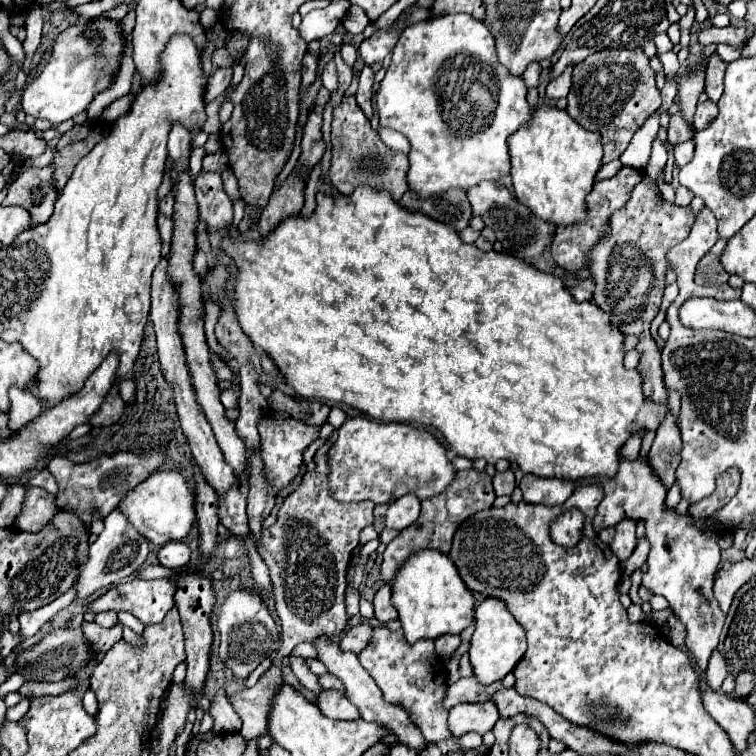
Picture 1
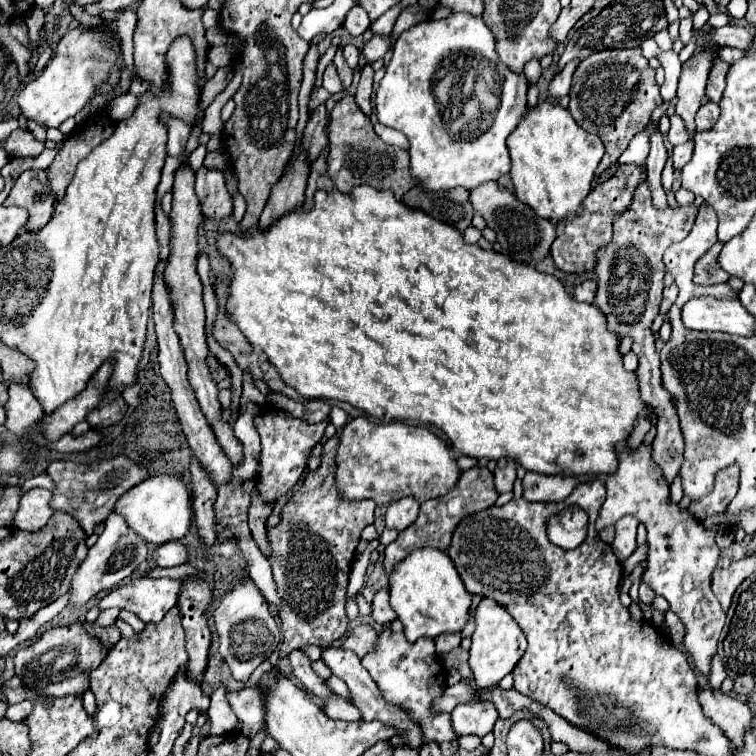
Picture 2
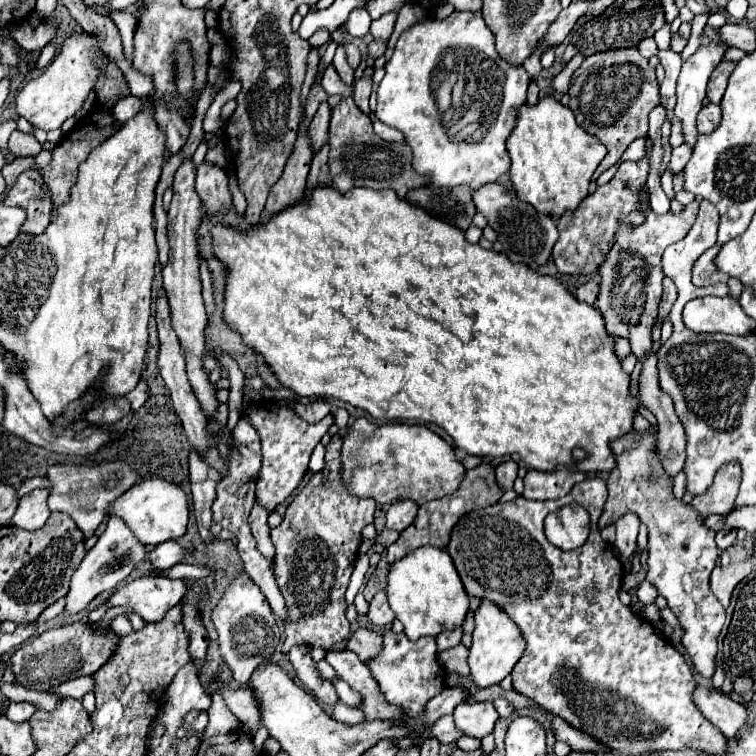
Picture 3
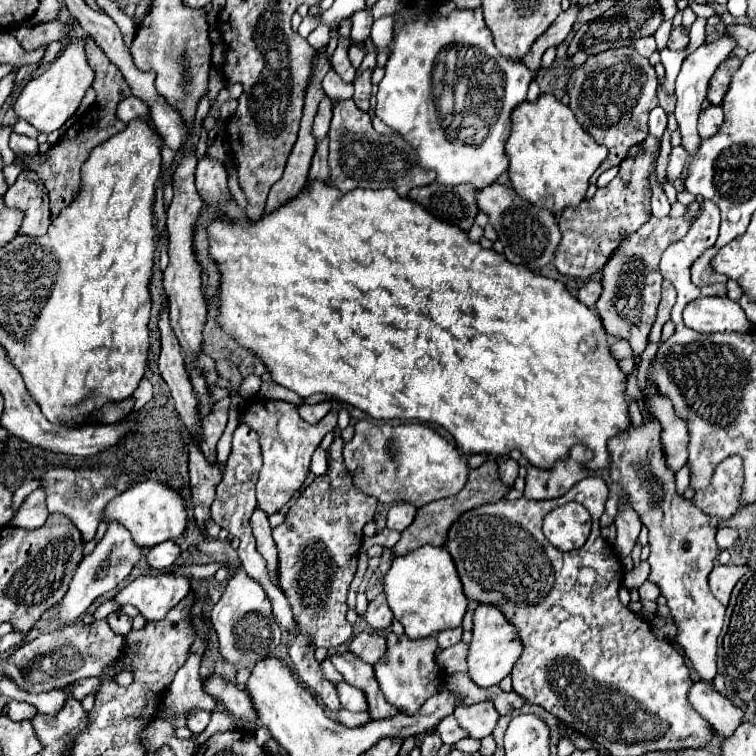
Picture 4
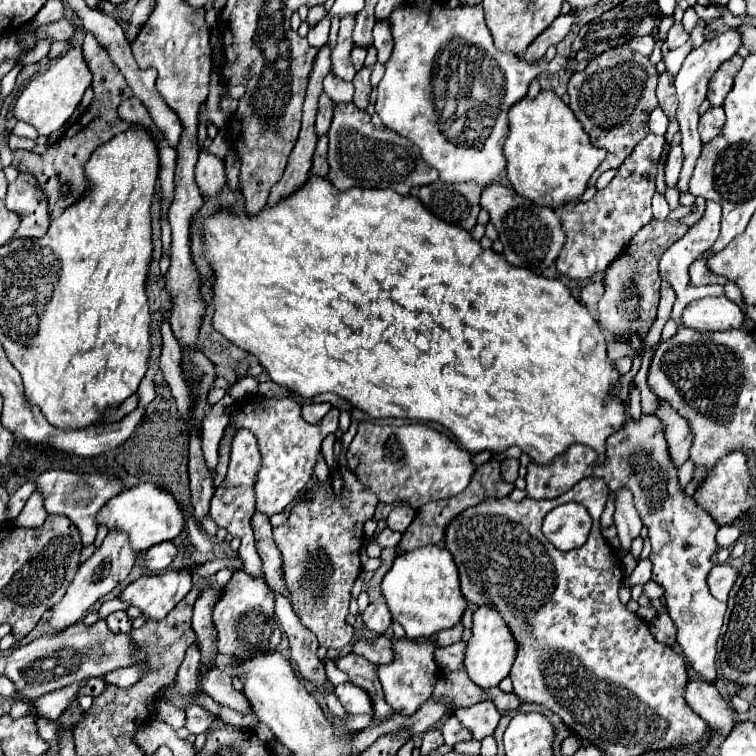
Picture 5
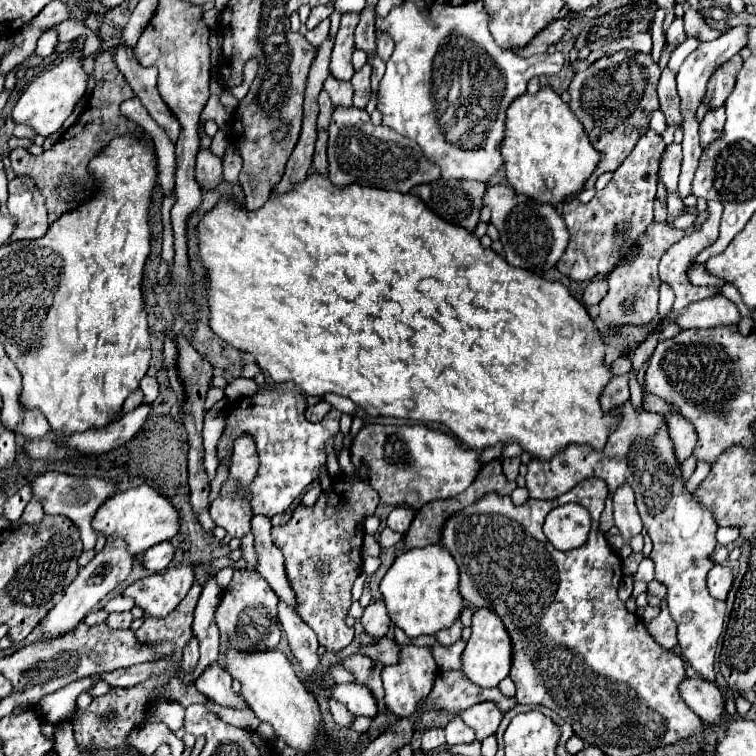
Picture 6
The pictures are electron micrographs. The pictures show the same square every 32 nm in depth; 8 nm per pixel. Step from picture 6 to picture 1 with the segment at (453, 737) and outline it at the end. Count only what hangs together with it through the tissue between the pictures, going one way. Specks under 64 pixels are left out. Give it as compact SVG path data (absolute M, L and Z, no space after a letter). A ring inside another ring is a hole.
M380 626L374 628L372 644L360 654L360 662L382 690L384 700L402 706L410 720L422 730L426 742L452 738L448 730L448 712L442 708L442 698L446 694L446 668L434 652L434 640L418 640L410 646L402 630L392 632L386 626Z

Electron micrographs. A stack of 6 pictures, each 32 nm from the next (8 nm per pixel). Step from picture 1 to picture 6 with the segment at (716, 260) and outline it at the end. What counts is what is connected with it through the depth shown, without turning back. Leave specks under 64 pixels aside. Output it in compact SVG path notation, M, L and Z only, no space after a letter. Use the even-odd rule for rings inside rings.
M692 266L690 272L688 272L688 280L692 284L696 284L696 286L714 286L714 288L722 288L724 286L724 280L708 274L704 266Z

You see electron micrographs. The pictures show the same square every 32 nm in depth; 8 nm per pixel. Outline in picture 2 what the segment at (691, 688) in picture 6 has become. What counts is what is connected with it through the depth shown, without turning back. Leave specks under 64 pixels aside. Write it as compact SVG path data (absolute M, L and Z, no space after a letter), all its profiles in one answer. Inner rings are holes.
M700 688L698 702L702 712L728 736L728 740L734 746L740 746L746 728L752 726L752 712L748 704L712 688Z

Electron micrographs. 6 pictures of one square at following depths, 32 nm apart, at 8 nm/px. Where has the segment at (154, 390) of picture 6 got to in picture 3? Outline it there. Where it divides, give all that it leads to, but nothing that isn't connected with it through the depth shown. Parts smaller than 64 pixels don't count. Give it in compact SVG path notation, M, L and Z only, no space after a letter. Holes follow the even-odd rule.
M140 380L140 382L138 382L138 388L134 388L134 392L128 394L126 398L132 402L132 410L138 410L138 408L140 408L142 404L146 404L146 400L150 398L150 388L148 388L148 384L146 384L144 380Z

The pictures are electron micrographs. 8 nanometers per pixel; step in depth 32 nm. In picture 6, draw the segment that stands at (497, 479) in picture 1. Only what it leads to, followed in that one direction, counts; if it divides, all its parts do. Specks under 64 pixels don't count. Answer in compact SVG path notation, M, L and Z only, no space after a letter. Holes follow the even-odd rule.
M504 458L502 460L502 468L504 468L504 474L508 480L516 480L518 466L520 466L520 458Z

